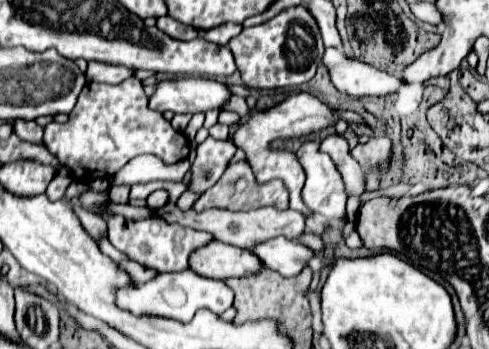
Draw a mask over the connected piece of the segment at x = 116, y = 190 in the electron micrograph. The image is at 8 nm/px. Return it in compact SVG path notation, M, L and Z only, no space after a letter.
M110 186L110 200L112 202L128 202L128 190L130 186Z

